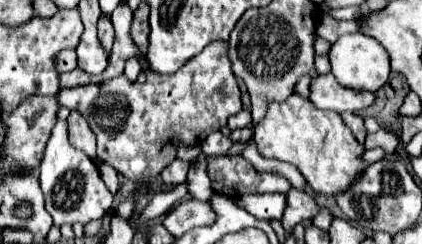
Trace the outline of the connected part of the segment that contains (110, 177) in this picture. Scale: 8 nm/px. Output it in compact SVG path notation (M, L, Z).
M101 163L99 171L101 171L101 179L105 181L105 185L115 193L115 189L117 189L117 171L107 163Z

